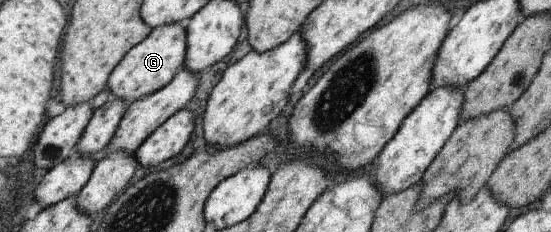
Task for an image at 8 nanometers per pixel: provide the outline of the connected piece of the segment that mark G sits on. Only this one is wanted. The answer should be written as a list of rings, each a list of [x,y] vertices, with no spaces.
[[[172,22],[152,29],[144,40],[122,56],[116,68],[112,68],[106,80],[106,90],[112,92],[116,98],[122,98],[128,104],[168,84],[176,71],[183,68],[187,39],[184,27],[183,22]]]

